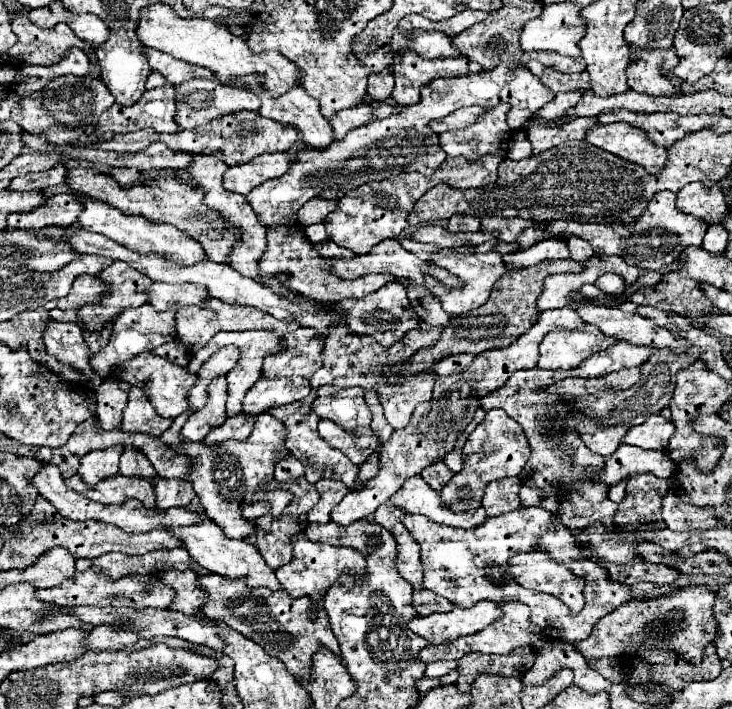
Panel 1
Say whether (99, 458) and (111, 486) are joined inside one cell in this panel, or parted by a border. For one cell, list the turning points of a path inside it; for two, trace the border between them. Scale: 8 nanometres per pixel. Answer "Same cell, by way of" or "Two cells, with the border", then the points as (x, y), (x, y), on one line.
Two cells, with the border (77, 472), (89, 486), (96, 486), (100, 479), (119, 474)

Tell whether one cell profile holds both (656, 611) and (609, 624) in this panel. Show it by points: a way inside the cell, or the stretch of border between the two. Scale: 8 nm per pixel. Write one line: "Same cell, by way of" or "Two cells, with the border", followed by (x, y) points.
Same cell, by way of (619, 629)

